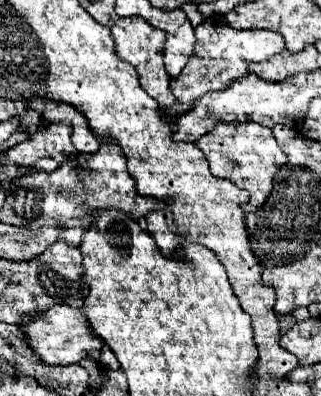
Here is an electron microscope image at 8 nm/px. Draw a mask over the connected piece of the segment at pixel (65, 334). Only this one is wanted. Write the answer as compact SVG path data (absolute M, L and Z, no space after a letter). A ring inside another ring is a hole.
M58 305L58 307L50 307L50 311L46 311L46 315L34 315L34 319L28 319L26 323L18 325L28 347L48 365L70 365L70 363L78 363L84 357L100 357L100 347L102 347L102 339L98 339L92 331L90 325L86 321L86 317L82 315L82 311L74 309L74 307L66 307L66 305Z

